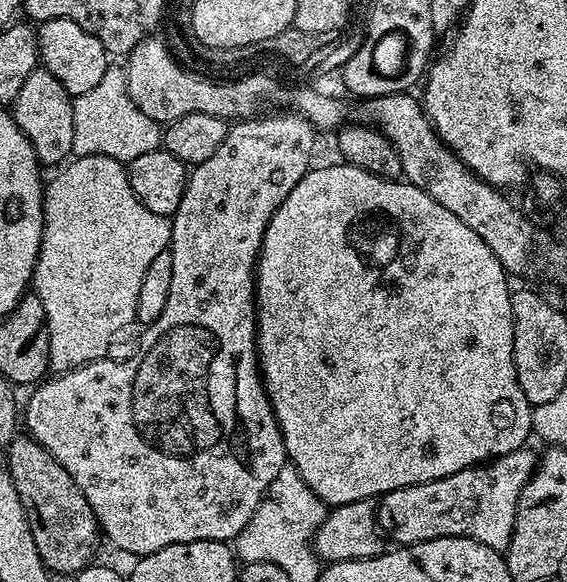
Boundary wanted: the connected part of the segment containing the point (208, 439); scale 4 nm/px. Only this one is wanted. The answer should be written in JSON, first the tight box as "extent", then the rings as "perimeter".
{"extent":[23,112,315,558],"perimeter":[[[277,112],[274,116],[265,116],[266,114],[258,115],[256,118],[250,118],[234,123],[230,127],[227,138],[223,138],[223,146],[219,146],[219,150],[215,150],[215,154],[211,154],[211,158],[207,158],[207,162],[196,165],[188,173],[185,181],[185,189],[183,190],[183,202],[179,202],[179,210],[175,210],[175,214],[171,217],[173,221],[173,238],[171,241],[171,251],[173,254],[173,265],[171,266],[171,294],[167,294],[167,306],[163,306],[163,314],[159,314],[159,318],[155,318],[155,322],[151,322],[144,329],[145,332],[141,336],[141,341],[138,342],[138,352],[134,356],[129,356],[126,360],[113,360],[114,358],[102,358],[100,360],[92,360],[89,364],[84,364],[82,368],[73,368],[70,372],[62,372],[46,379],[44,382],[36,385],[32,389],[33,397],[29,401],[24,401],[23,404],[23,424],[27,427],[28,435],[33,437],[33,441],[41,448],[47,449],[53,457],[58,460],[67,470],[67,474],[71,474],[71,478],[75,478],[75,482],[79,486],[79,490],[83,490],[83,494],[87,498],[87,502],[91,506],[91,510],[97,515],[97,527],[105,536],[118,548],[121,552],[130,552],[133,558],[140,558],[151,554],[155,550],[163,550],[163,546],[175,546],[183,542],[199,542],[200,540],[224,540],[232,541],[243,530],[243,526],[247,526],[247,522],[251,522],[251,518],[255,514],[255,510],[259,506],[259,502],[265,493],[268,492],[271,482],[275,482],[275,478],[279,474],[279,470],[287,467],[287,457],[285,454],[285,443],[283,442],[283,434],[281,428],[277,425],[277,419],[273,413],[273,407],[269,401],[269,396],[265,392],[265,386],[261,379],[259,365],[257,362],[257,302],[255,299],[255,269],[257,266],[257,258],[261,255],[261,243],[265,237],[267,226],[271,222],[273,215],[279,210],[279,206],[287,198],[287,194],[291,194],[291,190],[295,190],[295,186],[305,177],[305,173],[311,167],[309,159],[313,156],[313,135],[315,129],[312,124],[308,124],[301,116],[296,114],[288,114]]]}

